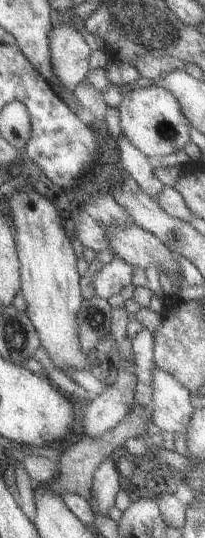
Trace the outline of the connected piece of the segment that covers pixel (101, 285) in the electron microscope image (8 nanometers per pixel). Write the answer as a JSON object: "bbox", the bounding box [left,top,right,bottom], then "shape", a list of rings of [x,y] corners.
{"bbox":[94,258,135,299],"shape":[[[116,258],[94,276],[94,294],[102,299],[119,294],[127,284],[132,284],[135,266],[125,259]]]}

